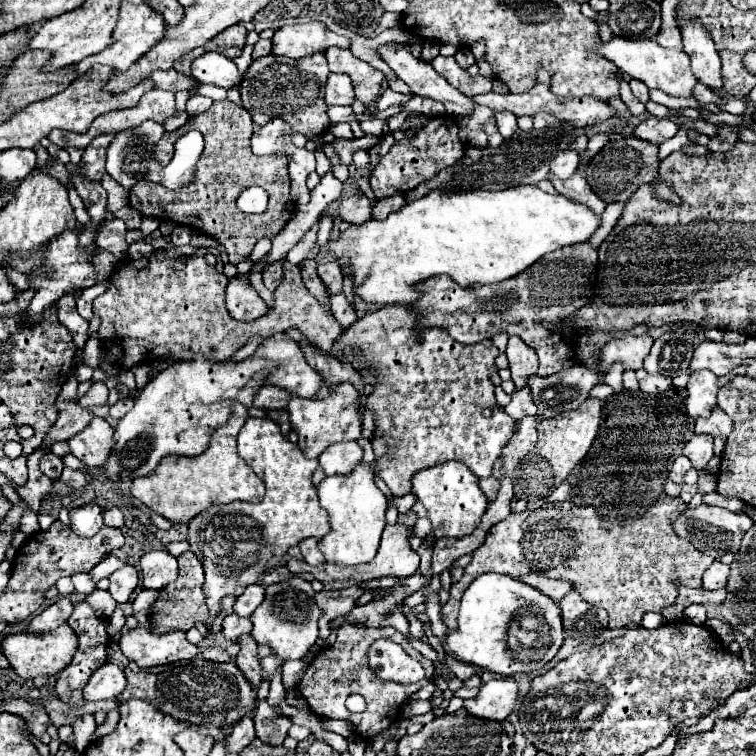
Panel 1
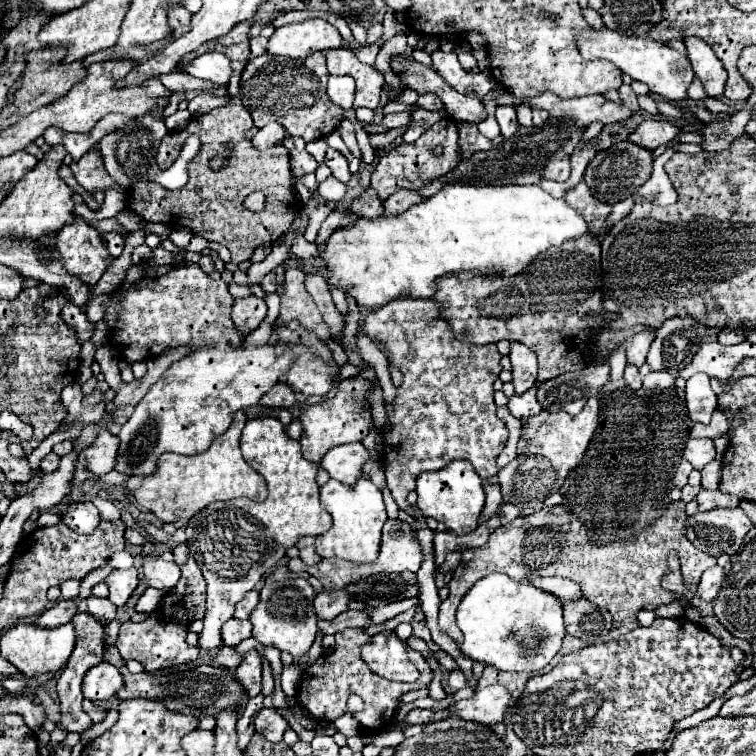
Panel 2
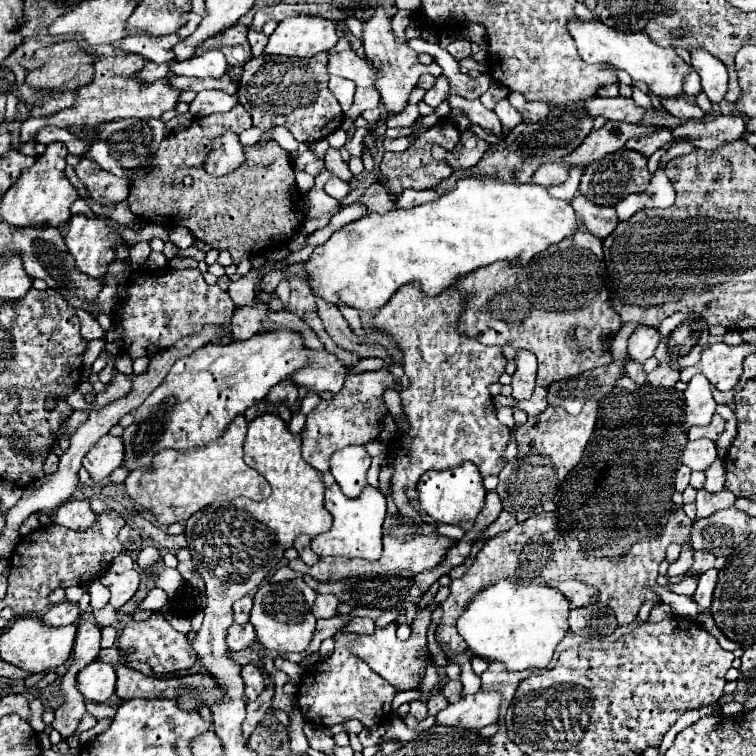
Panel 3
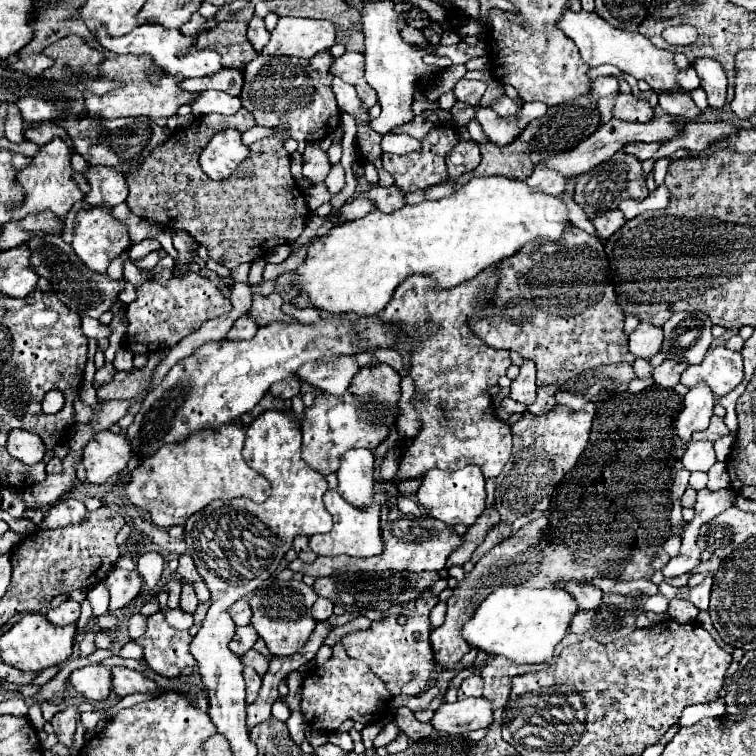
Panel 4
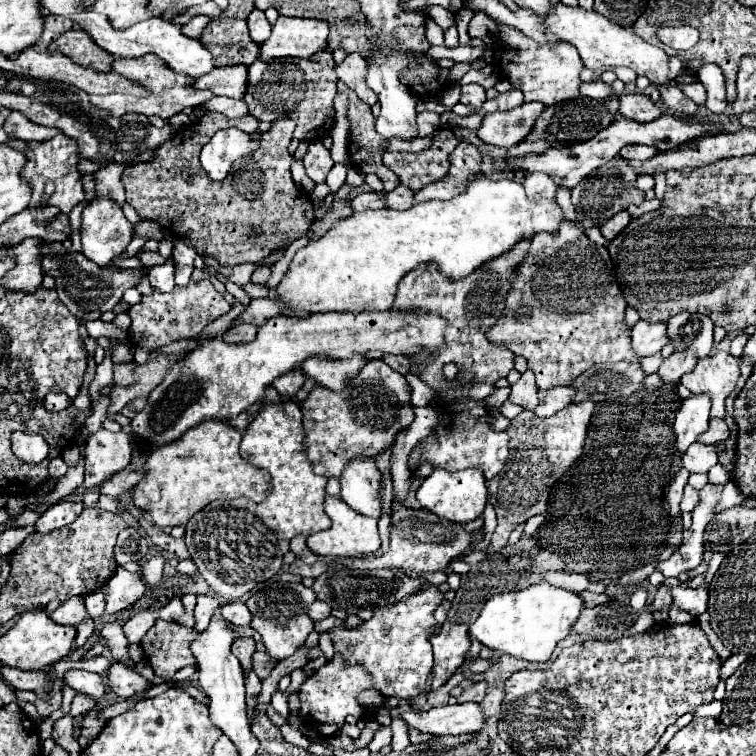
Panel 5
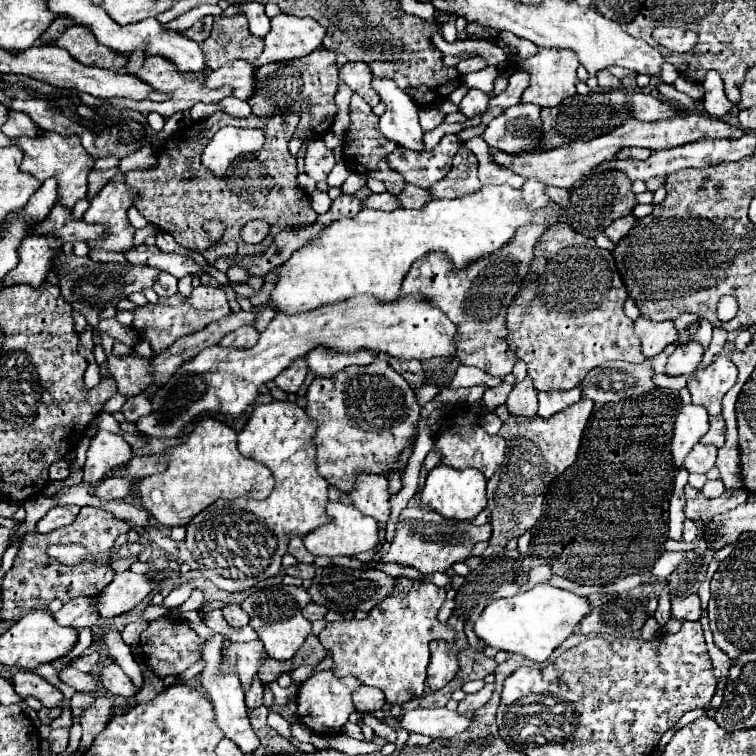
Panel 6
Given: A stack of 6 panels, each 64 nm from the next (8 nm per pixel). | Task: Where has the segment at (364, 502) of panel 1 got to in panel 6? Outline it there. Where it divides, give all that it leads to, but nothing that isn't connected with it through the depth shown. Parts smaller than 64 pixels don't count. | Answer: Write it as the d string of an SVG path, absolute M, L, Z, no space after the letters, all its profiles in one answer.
M330 502L328 514L332 516L332 522L326 526L318 526L310 534L304 536L304 546L314 556L356 556L360 552L368 552L378 544L378 522L354 506L346 506L342 502Z

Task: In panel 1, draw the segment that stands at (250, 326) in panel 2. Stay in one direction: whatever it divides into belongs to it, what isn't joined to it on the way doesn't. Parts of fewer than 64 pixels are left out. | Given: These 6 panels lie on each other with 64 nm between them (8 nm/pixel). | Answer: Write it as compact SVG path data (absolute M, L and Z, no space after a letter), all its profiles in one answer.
M236 276L228 282L226 306L228 306L230 316L240 322L252 322L268 312L268 306L258 296L258 292L252 286L238 280Z

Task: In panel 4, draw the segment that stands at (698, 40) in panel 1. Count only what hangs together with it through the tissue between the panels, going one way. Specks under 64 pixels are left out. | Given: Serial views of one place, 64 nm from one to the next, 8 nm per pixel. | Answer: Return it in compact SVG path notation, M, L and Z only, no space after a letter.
M710 58L696 60L694 70L702 80L702 88L708 94L708 106L720 110L726 104L726 74L722 66Z

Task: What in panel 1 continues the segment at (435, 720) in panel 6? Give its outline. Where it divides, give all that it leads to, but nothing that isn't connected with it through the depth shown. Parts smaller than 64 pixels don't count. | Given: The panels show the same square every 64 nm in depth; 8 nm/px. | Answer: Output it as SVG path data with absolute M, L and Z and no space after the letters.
M492 680L480 686L478 694L464 700L464 710L470 716L484 720L506 720L518 700L518 684L514 680Z

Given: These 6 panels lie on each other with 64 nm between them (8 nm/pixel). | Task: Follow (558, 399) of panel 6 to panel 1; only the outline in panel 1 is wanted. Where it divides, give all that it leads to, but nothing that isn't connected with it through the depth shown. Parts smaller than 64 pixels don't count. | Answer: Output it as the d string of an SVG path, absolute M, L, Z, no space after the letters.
M522 388L522 390L516 390L512 394L512 402L504 408L514 420L522 420L524 416L534 416L536 414L536 404L532 402L532 396L530 396L530 388Z

